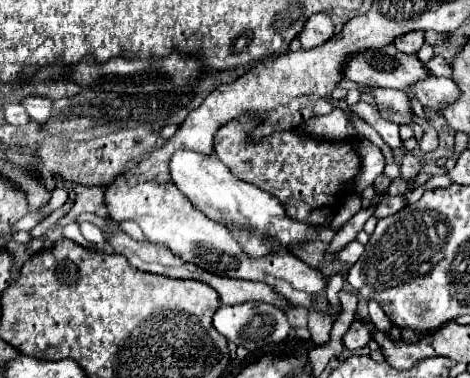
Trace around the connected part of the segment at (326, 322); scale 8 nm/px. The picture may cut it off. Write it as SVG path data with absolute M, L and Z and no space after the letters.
M309 310L309 330L311 330L311 340L313 340L315 346L329 344L331 328L333 328L333 322L327 314Z

